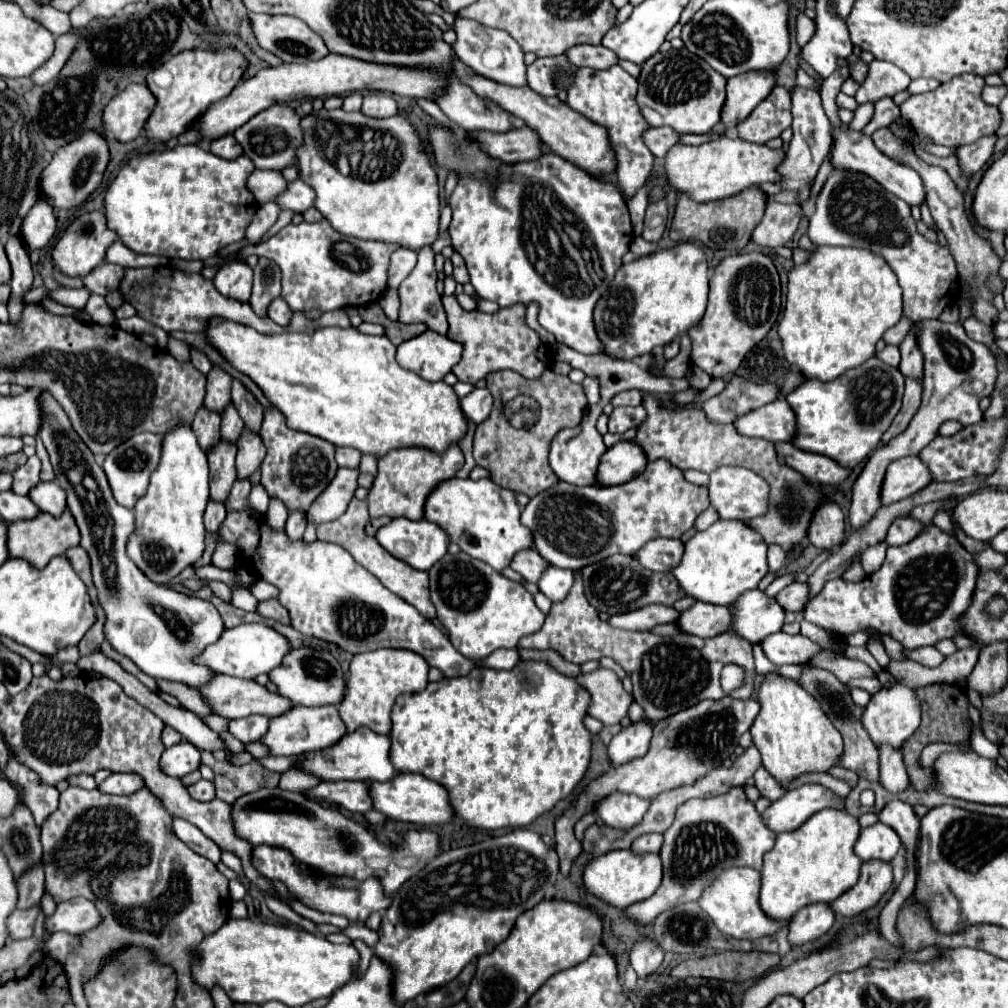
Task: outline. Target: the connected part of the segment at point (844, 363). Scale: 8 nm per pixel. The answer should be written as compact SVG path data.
M818 246L812 256L800 264L792 266L788 272L788 294L784 318L778 326L782 338L784 356L790 364L798 366L806 378L818 378L830 382L846 370L860 366L876 352L876 342L882 334L896 326L902 318L902 290L898 286L896 274L884 258L872 254L872 250L856 248L822 248Z

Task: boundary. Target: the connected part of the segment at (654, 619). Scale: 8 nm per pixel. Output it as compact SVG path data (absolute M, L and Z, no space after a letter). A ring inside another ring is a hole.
M644 606L640 610L632 610L628 614L614 614L608 618L610 626L622 628L622 630L640 630L640 632L650 632L658 624L670 624L676 622L680 616L678 610L670 606Z

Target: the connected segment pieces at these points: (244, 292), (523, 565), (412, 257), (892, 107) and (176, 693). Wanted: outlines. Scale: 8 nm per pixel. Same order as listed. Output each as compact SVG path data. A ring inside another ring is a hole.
M234 262L218 270L218 274L214 276L214 286L220 294L228 298L248 302L252 280L254 280L254 270L246 262Z
M524 550L518 552L510 564L516 572L520 572L528 582L538 582L540 574L544 574L544 570L548 570L548 562L544 562L544 558L540 558L540 554L536 554L536 550Z
M396 250L390 258L388 268L388 288L398 288L400 282L412 272L416 266L416 252L412 250Z
M880 98L880 100L876 102L874 118L872 118L864 128L862 128L862 130L864 130L864 134L868 132L868 136L870 136L874 130L878 130L878 128L882 128L882 126L892 124L896 118L900 118L898 114L900 114L900 112L898 112L898 106L894 104L894 100L892 100L892 98Z
M158 680L158 686L160 686L162 692L178 698L180 704L182 704L186 710L194 712L196 716L200 716L200 718L212 716L212 706L208 706L208 700L200 694L200 690L192 690L192 688L186 686L186 684L162 682L162 680Z

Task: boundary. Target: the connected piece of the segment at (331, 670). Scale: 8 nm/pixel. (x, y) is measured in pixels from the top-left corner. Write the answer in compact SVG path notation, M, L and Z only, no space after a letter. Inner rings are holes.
M310 646L292 650L284 658L284 662L270 672L270 680L278 686L282 696L290 698L300 706L324 706L324 704L338 706L346 694L346 680L340 662L330 652Z

